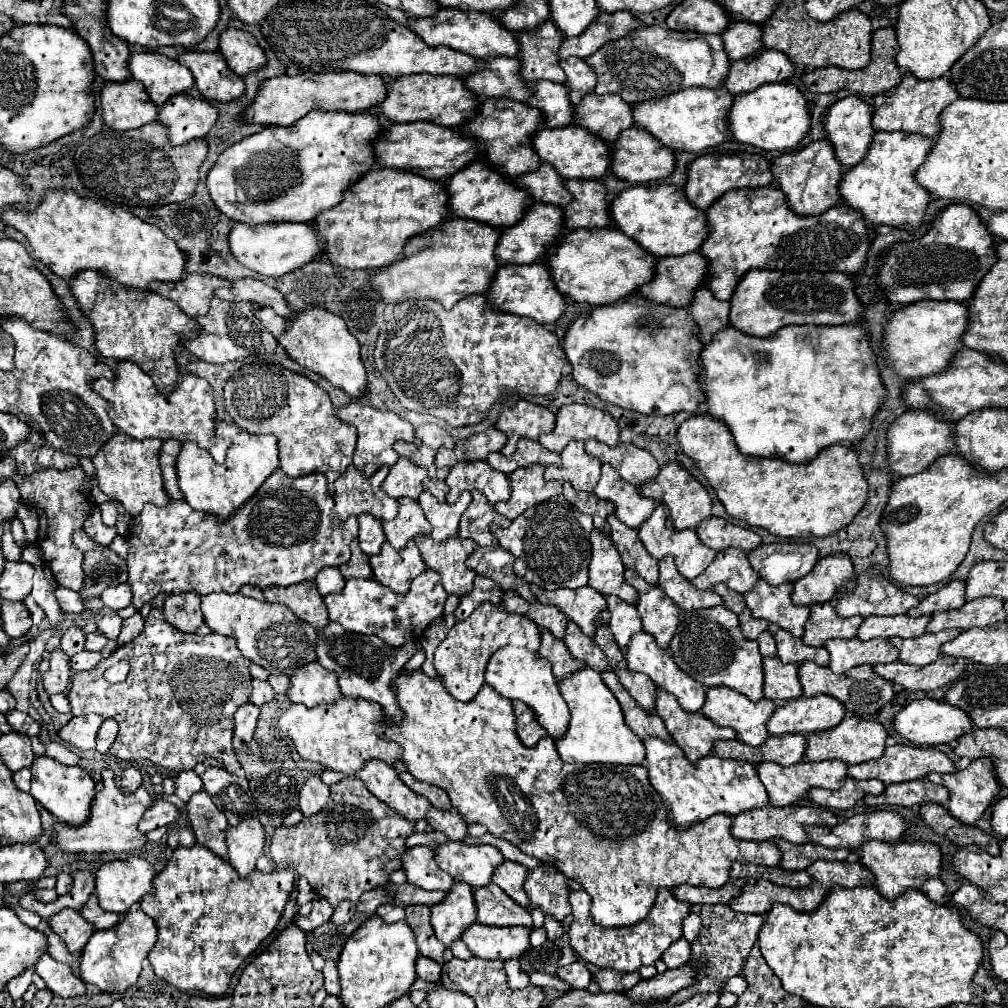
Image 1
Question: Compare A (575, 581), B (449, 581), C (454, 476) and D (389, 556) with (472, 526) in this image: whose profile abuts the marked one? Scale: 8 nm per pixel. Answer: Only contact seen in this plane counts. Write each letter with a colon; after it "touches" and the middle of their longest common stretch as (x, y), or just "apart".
A: touches (500, 526)
B: touches (467, 538)
C: touches (483, 495)
D: apart

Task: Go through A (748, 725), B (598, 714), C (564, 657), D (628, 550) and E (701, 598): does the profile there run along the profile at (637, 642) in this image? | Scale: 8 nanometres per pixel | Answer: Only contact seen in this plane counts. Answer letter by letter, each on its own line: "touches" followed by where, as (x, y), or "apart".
A: touches (704, 699)
B: apart
C: apart
D: apart
E: apart

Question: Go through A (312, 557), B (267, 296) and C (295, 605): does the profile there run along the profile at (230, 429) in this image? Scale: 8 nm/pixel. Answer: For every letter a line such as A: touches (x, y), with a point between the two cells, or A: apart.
A: touches (235, 508)
B: apart
C: apart

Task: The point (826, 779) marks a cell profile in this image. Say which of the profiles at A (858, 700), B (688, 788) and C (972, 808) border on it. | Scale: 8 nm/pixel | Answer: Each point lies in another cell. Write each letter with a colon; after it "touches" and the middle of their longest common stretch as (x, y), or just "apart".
A: apart
B: touches (762, 784)
C: apart

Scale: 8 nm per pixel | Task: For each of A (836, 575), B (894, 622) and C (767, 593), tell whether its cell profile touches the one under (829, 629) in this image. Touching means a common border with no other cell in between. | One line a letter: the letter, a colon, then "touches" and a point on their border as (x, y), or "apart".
A: touches (820, 602)
B: touches (858, 626)
C: touches (805, 622)

